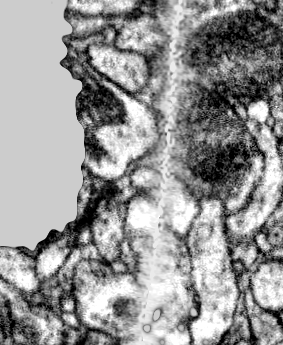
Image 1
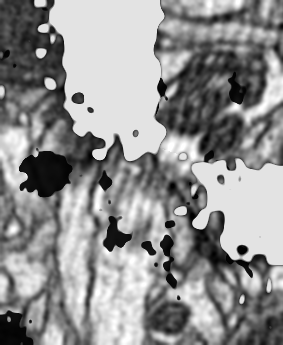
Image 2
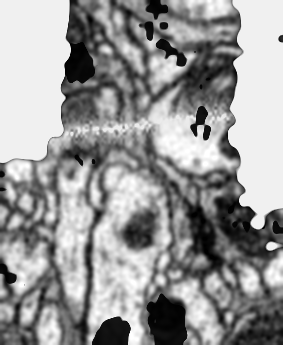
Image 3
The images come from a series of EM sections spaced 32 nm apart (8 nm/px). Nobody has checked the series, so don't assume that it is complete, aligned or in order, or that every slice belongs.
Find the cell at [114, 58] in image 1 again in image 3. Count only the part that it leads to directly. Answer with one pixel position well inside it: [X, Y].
[166, 67]

